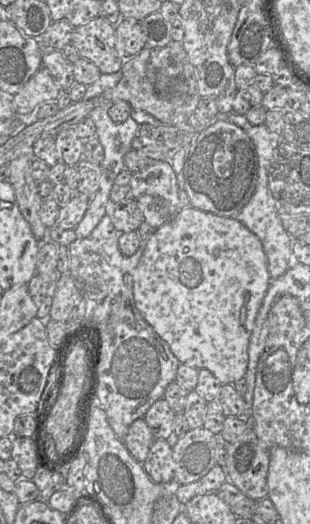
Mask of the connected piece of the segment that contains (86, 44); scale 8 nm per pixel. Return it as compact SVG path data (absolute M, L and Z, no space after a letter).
M99 16L74 28L72 44L76 47L80 56L94 63L102 74L121 71L125 60L117 51L116 27L105 18Z

